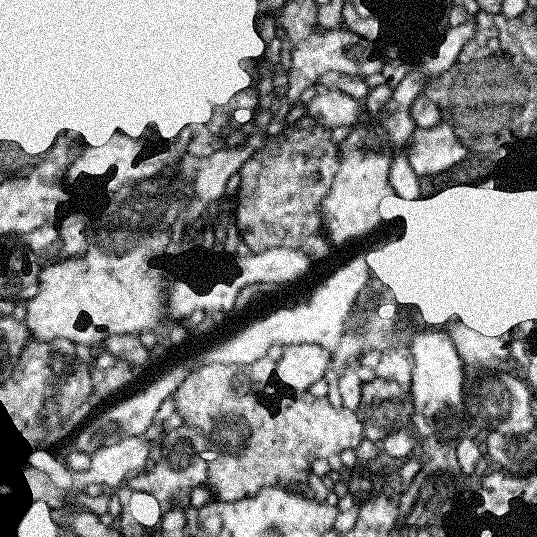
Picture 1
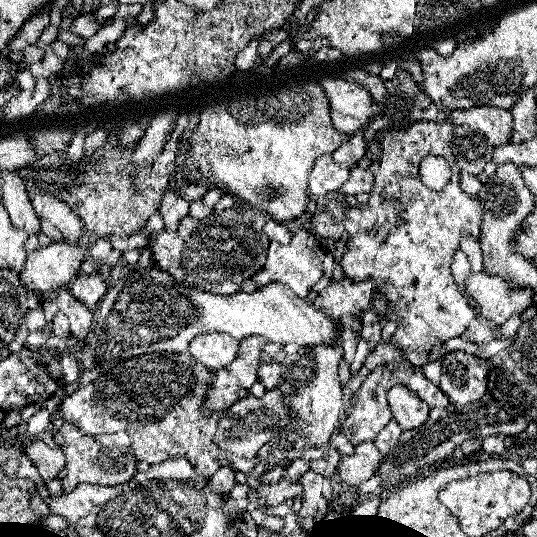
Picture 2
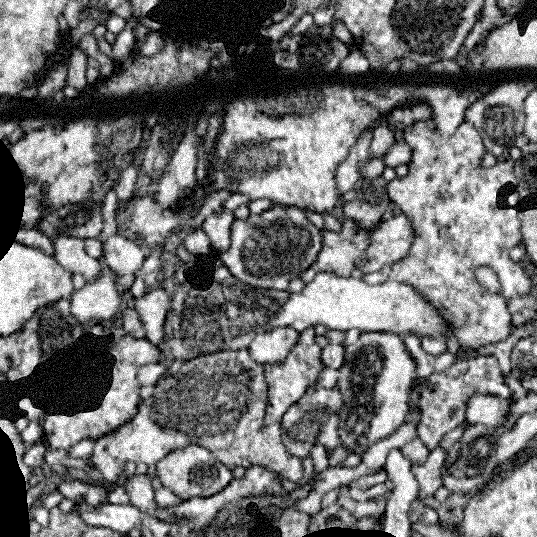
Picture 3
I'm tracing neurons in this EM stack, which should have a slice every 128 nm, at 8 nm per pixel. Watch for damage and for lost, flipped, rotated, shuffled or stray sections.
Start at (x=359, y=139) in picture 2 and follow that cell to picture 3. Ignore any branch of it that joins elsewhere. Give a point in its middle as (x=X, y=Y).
(x=383, y=138)

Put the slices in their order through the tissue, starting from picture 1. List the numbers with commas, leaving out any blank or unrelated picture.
1, 2, 3

